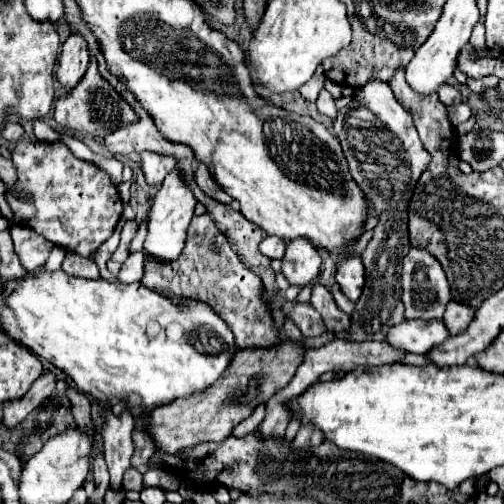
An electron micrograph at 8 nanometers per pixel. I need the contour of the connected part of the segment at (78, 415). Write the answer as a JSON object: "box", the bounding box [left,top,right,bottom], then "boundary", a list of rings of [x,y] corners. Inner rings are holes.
{"box":[68,387,92,427],"boundary":[[[68,387],[68,397],[72,397],[72,415],[74,415],[74,421],[80,425],[80,427],[88,427],[92,425],[92,405],[90,405],[90,399],[84,397],[82,393],[78,393],[76,389],[70,389]]]}

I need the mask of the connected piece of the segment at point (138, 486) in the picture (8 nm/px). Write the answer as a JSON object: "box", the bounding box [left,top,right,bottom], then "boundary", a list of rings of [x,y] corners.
{"box":[124,469,144,491],"boundary":[[[130,469],[128,477],[124,477],[124,489],[126,491],[142,491],[144,485],[142,485],[142,475],[136,471],[136,469]]]}

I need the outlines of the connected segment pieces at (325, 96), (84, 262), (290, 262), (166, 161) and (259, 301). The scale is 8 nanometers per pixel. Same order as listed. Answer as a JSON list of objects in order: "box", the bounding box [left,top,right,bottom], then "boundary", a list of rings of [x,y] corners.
[{"box":[316,89,336,119],"boundary":[[[326,89],[320,91],[316,105],[318,105],[318,111],[320,111],[322,115],[326,115],[326,117],[330,117],[330,119],[336,117],[336,105],[334,105],[334,99],[332,99],[332,95],[330,95]]]},{"box":[62,255,100,279],"boundary":[[[66,255],[62,269],[72,273],[72,275],[80,275],[80,277],[87,279],[100,277],[98,265],[92,259],[86,259],[86,257],[80,257],[80,255]]]},{"box":[282,241,320,287],"boundary":[[[290,241],[282,257],[282,273],[290,285],[306,287],[320,273],[320,255],[310,241]]]},{"box":[140,151,176,185],"boundary":[[[142,151],[140,157],[142,157],[142,171],[148,185],[160,185],[164,177],[176,167],[172,157],[154,157],[154,153],[148,151]]]},{"box":[142,217,278,349],"boundary":[[[194,217],[190,223],[190,229],[188,229],[186,247],[184,247],[178,261],[170,263],[168,267],[160,267],[158,261],[152,263],[152,259],[146,257],[146,271],[142,277],[144,287],[154,289],[156,293],[170,297],[170,301],[176,301],[176,303],[182,303],[186,299],[194,299],[194,301],[202,301],[202,303],[210,305],[214,309],[214,313],[220,315],[220,319],[224,319],[226,325],[232,329],[236,349],[270,349],[270,347],[276,347],[278,345],[278,331],[272,325],[272,309],[268,309],[270,303],[264,301],[262,279],[240,263],[238,255],[232,253],[228,239],[224,235],[218,237],[218,233],[220,231],[208,221],[208,217]]]}]

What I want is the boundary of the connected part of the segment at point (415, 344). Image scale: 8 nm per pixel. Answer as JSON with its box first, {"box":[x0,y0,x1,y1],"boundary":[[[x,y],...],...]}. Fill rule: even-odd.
{"box":[386,321,448,353],"boundary":[[[402,321],[388,329],[386,343],[404,353],[426,353],[432,345],[448,339],[448,331],[442,321]]]}

